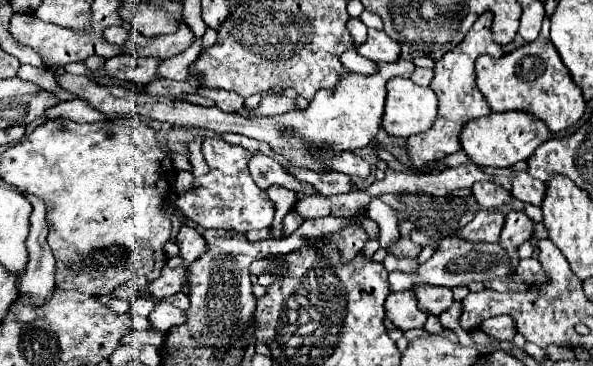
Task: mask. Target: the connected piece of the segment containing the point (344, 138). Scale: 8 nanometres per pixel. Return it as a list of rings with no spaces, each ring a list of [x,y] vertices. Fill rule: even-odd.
[[[409,60],[379,64],[379,72],[373,76],[349,74],[339,82],[339,86],[331,90],[319,90],[319,94],[315,94],[315,98],[309,102],[305,110],[291,110],[279,116],[253,116],[253,118],[245,118],[241,114],[227,114],[217,106],[203,108],[181,100],[147,96],[143,92],[138,92],[139,94],[135,96],[131,90],[123,86],[99,86],[97,82],[91,82],[87,76],[65,72],[55,77],[63,89],[75,94],[81,100],[87,100],[89,106],[99,108],[103,114],[133,114],[133,116],[140,114],[172,125],[203,128],[219,136],[225,132],[233,132],[233,134],[257,138],[261,142],[267,142],[275,154],[285,156],[291,166],[307,168],[323,176],[329,172],[329,166],[325,164],[325,154],[323,154],[325,150],[339,152],[339,150],[365,148],[377,136],[381,118],[383,118],[383,108],[385,108],[385,82],[393,76],[405,76],[405,78],[411,76],[413,72],[407,72],[407,70],[415,70],[413,62]]]

